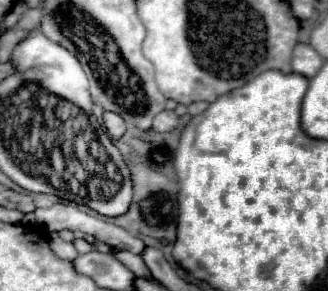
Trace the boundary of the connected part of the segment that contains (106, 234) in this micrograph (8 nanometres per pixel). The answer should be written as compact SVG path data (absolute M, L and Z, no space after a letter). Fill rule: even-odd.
M56 202L48 208L36 208L34 214L38 216L38 226L44 228L46 232L60 232L60 230L84 232L94 236L96 240L118 246L122 250L130 250L134 254L140 254L144 250L144 242L138 236L126 232L124 228L108 224L102 218L80 212L76 206L68 202Z

